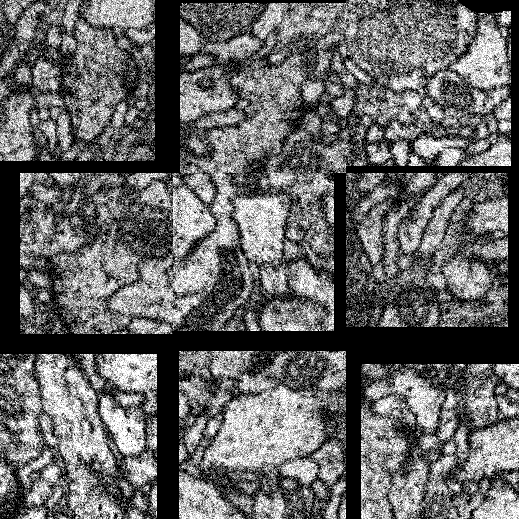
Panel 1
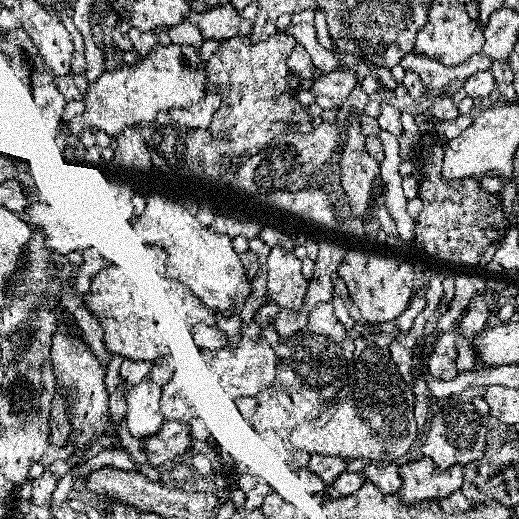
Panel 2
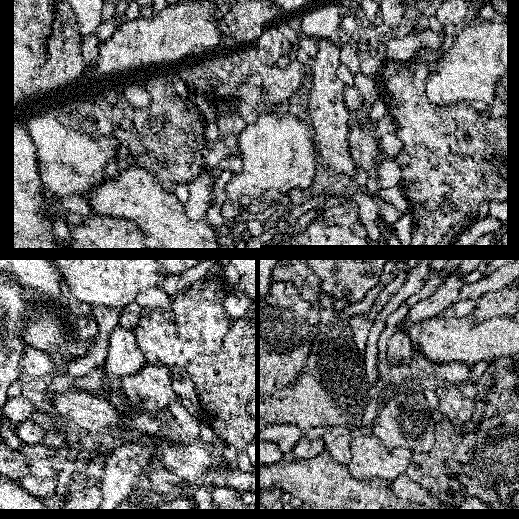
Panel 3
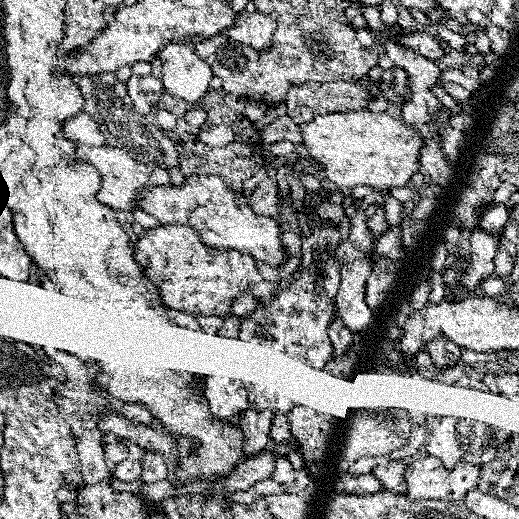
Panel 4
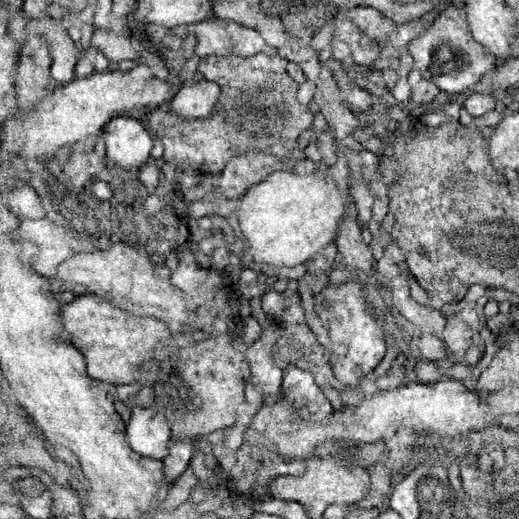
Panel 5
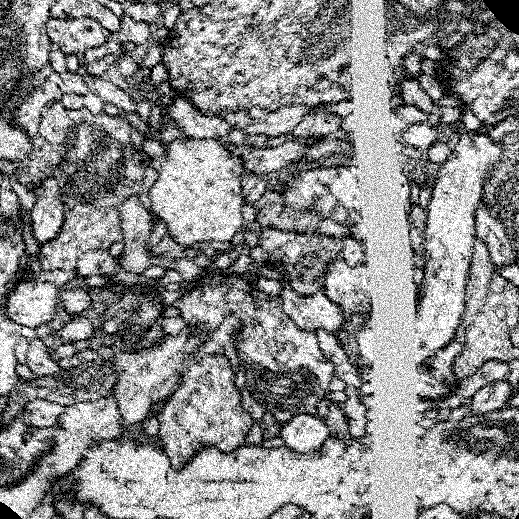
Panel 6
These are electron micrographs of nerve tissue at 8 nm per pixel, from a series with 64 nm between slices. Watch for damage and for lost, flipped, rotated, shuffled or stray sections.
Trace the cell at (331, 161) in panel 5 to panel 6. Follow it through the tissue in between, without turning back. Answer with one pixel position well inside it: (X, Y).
(196, 196)

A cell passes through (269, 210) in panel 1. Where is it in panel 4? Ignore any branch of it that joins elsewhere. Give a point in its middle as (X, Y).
(122, 175)

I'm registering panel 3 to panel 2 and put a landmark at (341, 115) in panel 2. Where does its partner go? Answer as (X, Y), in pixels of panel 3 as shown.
(317, 56)

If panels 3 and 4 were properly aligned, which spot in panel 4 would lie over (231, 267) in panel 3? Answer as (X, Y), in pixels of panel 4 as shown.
(330, 273)

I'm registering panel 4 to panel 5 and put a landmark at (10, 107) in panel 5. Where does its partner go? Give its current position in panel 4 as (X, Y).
(61, 32)

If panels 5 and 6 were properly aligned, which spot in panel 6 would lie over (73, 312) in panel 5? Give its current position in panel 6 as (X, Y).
(169, 429)

